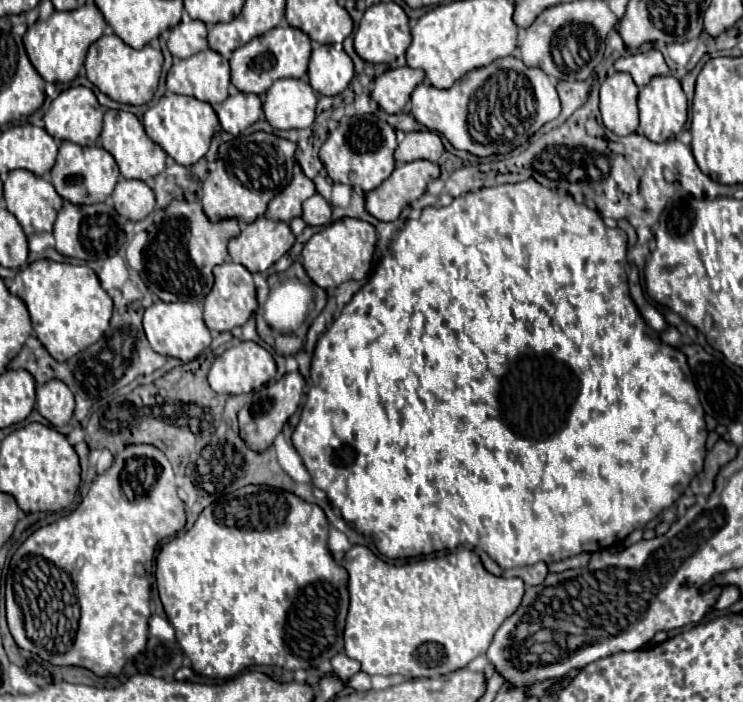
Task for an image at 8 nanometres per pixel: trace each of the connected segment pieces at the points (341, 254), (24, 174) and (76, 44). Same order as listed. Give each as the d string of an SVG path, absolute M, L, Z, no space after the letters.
M345 217L345 219L333 221L331 225L321 229L307 241L301 253L303 267L311 277L311 281L323 289L335 289L347 281L363 281L371 267L375 243L377 243L377 233L371 223Z
M11 171L9 179L5 181L5 203L7 209L17 217L25 235L33 235L53 231L53 223L63 205L63 199L57 195L55 187L47 179L37 177L31 171Z
M95 3L83 5L73 11L55 11L49 19L37 21L27 29L23 35L23 43L27 49L27 55L37 69L37 73L45 81L55 81L55 83L69 83L77 77L79 69L85 63L85 55L91 43L95 43L101 35L103 29L107 27L101 11L97 9Z

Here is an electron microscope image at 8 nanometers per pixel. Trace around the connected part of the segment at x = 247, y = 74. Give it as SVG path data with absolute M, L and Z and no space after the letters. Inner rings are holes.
M275 27L261 37L251 39L233 51L231 63L231 83L243 93L265 95L267 89L283 77L303 79L307 75L307 63L311 57L311 41L309 37L295 27Z

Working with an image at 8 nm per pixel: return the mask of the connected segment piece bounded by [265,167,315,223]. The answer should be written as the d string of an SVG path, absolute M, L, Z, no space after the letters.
M297 167L293 171L293 179L291 183L285 187L285 191L281 191L279 195L275 195L269 201L267 207L267 217L275 219L275 221L285 221L289 223L295 217L301 217L301 205L305 199L309 199L315 193L313 181L309 177L305 177L305 173Z

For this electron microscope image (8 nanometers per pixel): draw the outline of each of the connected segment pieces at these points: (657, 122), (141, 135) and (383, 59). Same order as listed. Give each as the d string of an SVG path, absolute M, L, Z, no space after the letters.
M673 75L653 77L639 91L639 131L661 143L677 135L687 121L687 97Z
M109 109L105 113L101 141L103 141L103 147L115 157L115 161L117 161L117 165L121 169L121 175L125 179L147 181L149 177L155 177L155 175L163 173L163 169L166 169L167 153L147 137L141 121L129 111L113 111L113 109Z
M375 3L371 5L355 33L355 51L361 59L369 63L385 63L393 65L399 55L407 51L411 45L411 31L409 31L409 17L397 3Z

